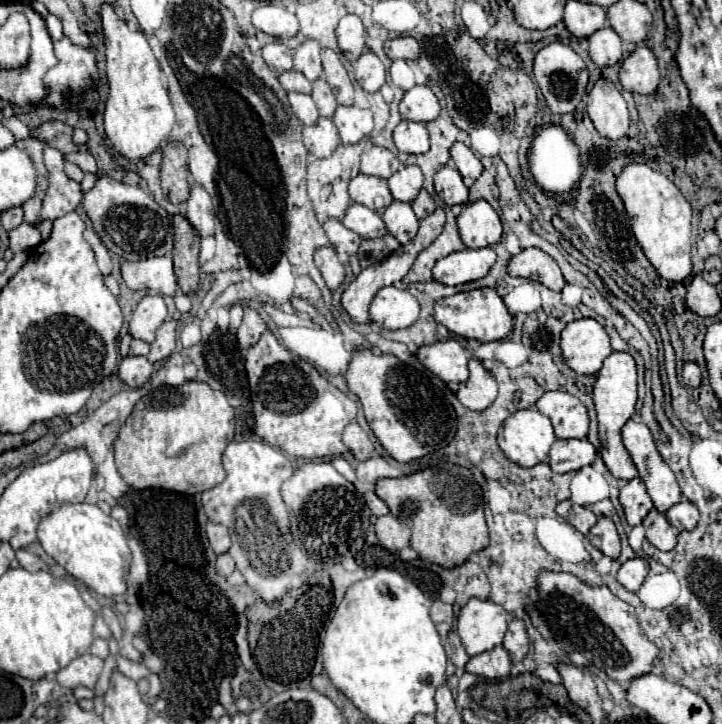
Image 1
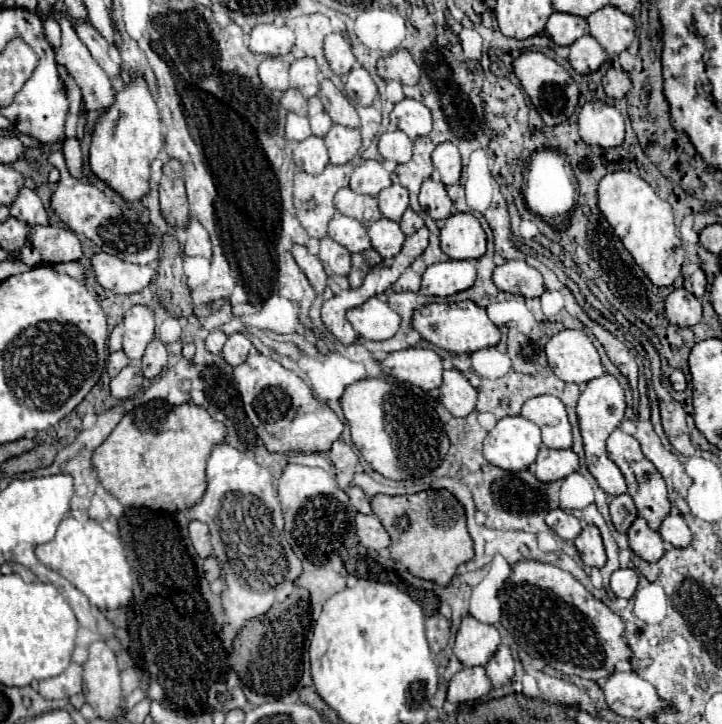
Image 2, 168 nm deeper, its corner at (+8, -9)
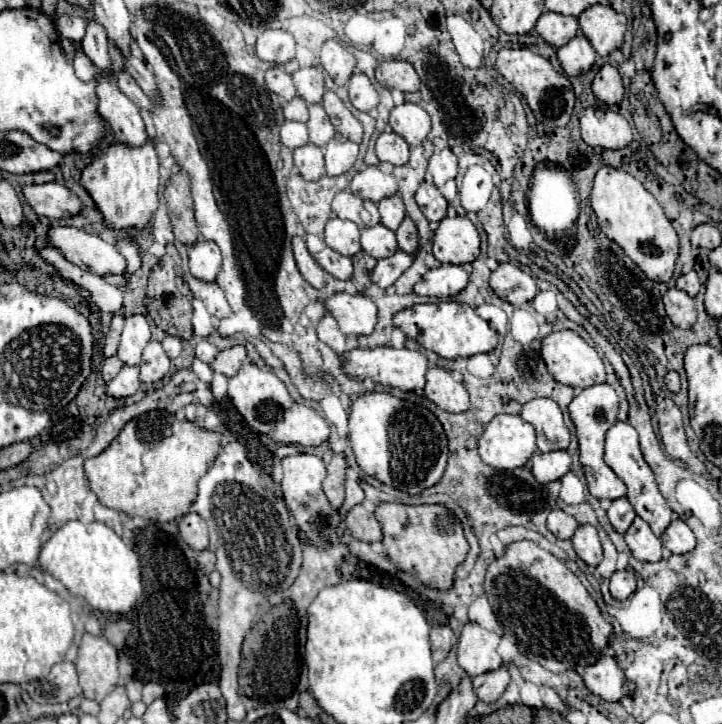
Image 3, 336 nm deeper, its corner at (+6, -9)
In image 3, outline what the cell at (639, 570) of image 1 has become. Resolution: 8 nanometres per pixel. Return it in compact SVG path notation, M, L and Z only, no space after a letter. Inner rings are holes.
M629 568L613 572L609 582L609 592L615 600L627 600L635 592L635 572Z

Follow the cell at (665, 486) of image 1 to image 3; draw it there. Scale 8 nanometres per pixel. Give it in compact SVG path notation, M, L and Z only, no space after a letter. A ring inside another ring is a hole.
M617 420L607 430L607 434L605 434L605 462L611 466L611 470L627 486L627 500L631 502L637 516L643 518L651 526L655 536L661 536L673 520L673 510L667 506L665 498L661 496L661 492L657 488L657 482L655 482L655 476L653 476L651 468L647 466L647 462L643 460L643 454L639 450L639 436L637 436L637 432L631 424Z

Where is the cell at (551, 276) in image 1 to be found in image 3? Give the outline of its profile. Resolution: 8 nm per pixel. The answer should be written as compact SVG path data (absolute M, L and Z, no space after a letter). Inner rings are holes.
M511 262L499 264L499 268L491 272L489 286L495 292L495 296L513 306L523 306L531 302L537 294L535 280Z

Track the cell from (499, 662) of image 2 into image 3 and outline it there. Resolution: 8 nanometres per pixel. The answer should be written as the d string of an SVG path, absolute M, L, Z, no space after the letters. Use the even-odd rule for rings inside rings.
M503 666L495 672L485 672L481 676L471 678L471 684L473 684L479 700L485 702L485 704L491 704L491 702L497 702L501 698L501 694L507 688L509 680L511 680L511 676L509 676L507 668Z

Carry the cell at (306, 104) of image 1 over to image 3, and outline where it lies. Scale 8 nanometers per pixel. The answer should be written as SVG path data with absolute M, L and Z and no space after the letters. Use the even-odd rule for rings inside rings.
M287 120L281 126L281 144L285 144L287 148L295 150L295 148L299 148L299 146L303 146L307 142L309 142L309 136L307 136L307 126L305 124Z

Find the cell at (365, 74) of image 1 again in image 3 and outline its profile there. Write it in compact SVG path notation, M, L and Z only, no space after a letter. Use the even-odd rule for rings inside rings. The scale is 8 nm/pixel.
M355 72L349 80L349 100L351 104L361 112L373 112L373 108L379 104L379 94L375 92L369 78L361 72Z

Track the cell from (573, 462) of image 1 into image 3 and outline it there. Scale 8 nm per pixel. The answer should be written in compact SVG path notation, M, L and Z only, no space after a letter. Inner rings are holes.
M535 450L535 454L531 456L531 472L535 480L539 480L539 484L555 482L569 470L571 470L571 456L565 450L555 450L547 454Z

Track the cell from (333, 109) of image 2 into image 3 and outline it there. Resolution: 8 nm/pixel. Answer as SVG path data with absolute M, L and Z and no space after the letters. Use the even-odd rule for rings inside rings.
M331 90L325 92L323 96L323 106L325 106L325 112L331 120L331 124L335 126L335 130L345 136L347 140L355 142L355 144L361 144L361 138L363 138L363 126L361 122L347 110L347 106L339 100L339 96Z

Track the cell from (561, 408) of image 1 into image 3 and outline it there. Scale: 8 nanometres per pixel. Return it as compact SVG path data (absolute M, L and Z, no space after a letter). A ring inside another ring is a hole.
M547 398L529 400L523 410L521 418L529 422L537 432L537 448L541 452L565 450L569 446L569 430L563 422L561 408Z

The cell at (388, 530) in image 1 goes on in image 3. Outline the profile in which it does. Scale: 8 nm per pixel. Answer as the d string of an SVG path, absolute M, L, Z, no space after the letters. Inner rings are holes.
M357 504L345 514L345 526L355 540L361 542L379 542L383 538L381 526L373 516L373 510L367 504Z

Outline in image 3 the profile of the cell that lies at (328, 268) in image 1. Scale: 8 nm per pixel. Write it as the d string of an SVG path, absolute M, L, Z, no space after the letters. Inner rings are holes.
M299 236L293 238L293 252L295 252L295 260L297 260L297 268L299 268L301 276L313 288L323 288L325 286L325 270L319 268L319 264L315 264L313 256L305 248L305 240L303 238L299 238Z

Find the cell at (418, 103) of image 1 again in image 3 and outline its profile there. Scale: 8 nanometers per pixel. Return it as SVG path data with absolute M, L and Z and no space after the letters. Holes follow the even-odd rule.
M405 102L397 108L393 108L393 112L389 116L389 126L411 148L415 148L427 138L427 134L431 130L431 118L419 104Z

